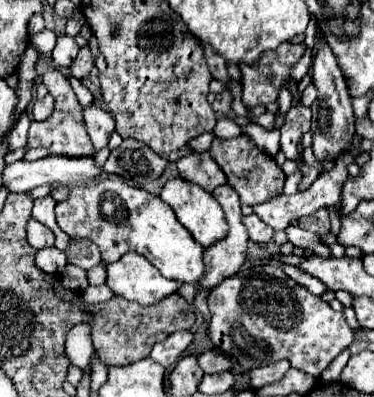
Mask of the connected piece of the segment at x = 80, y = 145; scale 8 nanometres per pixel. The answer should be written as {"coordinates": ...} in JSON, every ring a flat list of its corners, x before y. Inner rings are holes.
{"coordinates":[[51,69,43,75,43,83,47,87,47,91,53,95,55,99,55,109,53,113,41,121,41,123,31,123,29,127,29,147,47,147,51,149,51,153,59,153,59,155,75,155,75,157,81,157,81,155,93,155,93,145,91,145,91,139,85,131,85,123,83,123,83,107,79,105,73,89,71,89,71,83,69,79,57,71,57,69]]}

